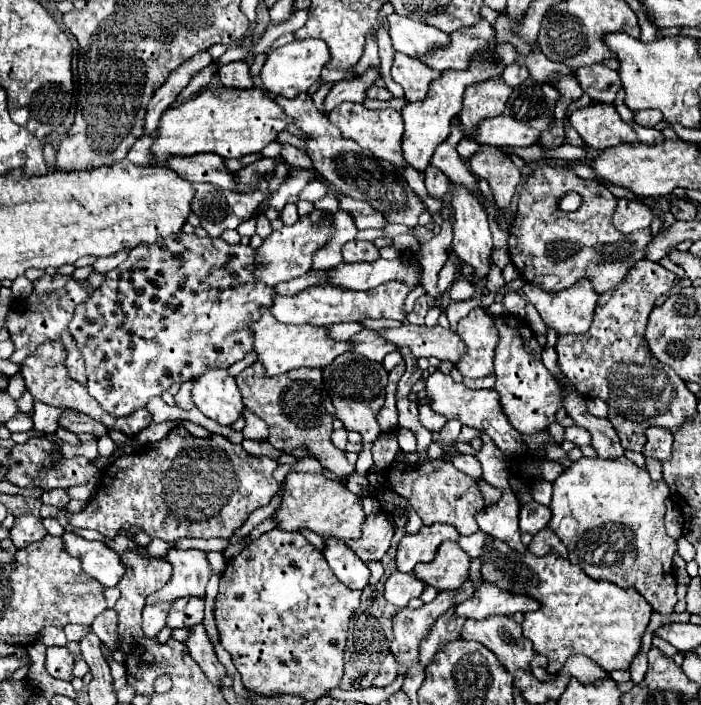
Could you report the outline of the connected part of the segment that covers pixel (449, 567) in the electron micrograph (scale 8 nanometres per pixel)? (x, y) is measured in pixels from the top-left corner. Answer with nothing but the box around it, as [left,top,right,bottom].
[415,541,471,591]

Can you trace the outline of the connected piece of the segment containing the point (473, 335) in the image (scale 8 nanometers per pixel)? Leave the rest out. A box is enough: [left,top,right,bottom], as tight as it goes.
[457,307,499,379]

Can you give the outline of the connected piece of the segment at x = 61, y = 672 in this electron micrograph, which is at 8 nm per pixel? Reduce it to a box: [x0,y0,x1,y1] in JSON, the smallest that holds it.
[47,647,73,681]

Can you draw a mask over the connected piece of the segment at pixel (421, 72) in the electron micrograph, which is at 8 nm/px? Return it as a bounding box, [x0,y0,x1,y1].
[391,53,439,101]

